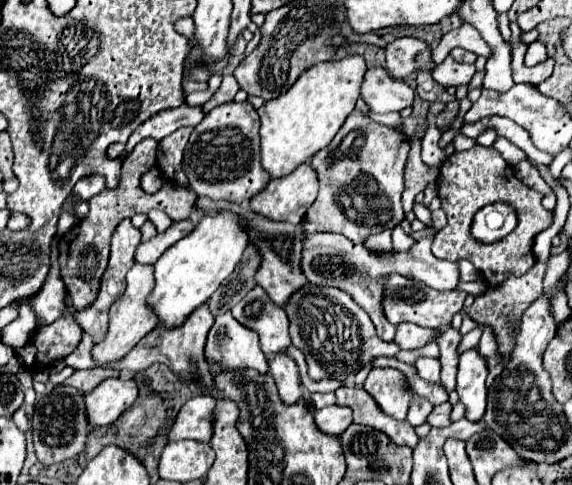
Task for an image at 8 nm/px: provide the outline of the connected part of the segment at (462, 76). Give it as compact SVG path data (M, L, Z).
M447 57L437 69L433 71L433 79L441 83L443 87L459 87L459 85L469 85L475 75L475 65L465 65L453 61L453 57Z

